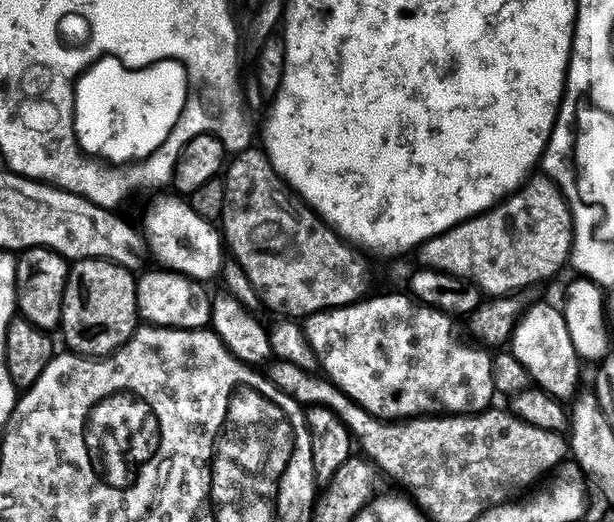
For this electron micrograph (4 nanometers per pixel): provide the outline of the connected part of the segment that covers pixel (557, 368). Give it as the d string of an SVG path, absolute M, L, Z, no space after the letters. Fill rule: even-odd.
M536 305L528 313L526 311L513 330L512 352L514 358L530 374L533 384L546 390L550 396L566 403L574 392L575 394L579 392L580 356L574 349L573 339L570 338L569 327L561 308L558 310L550 305Z

